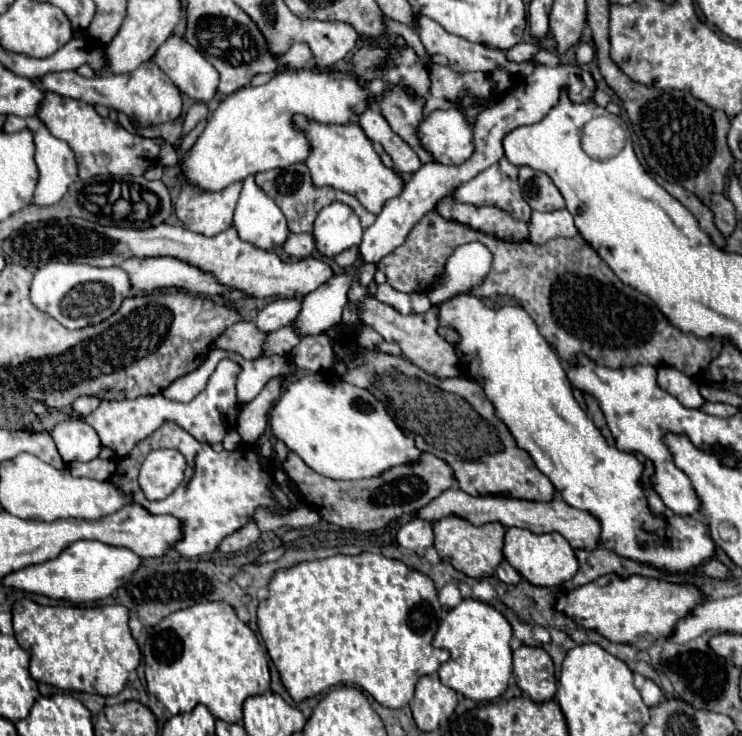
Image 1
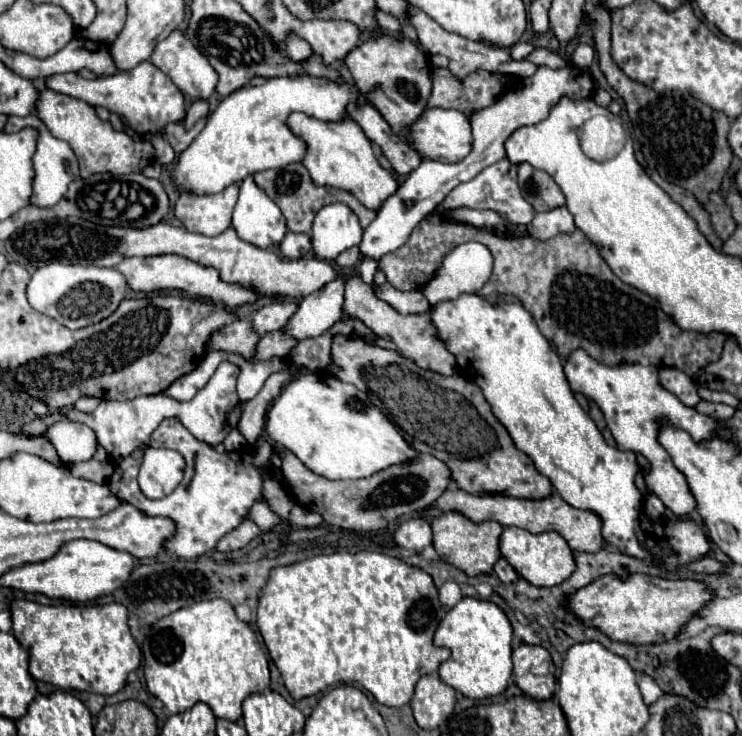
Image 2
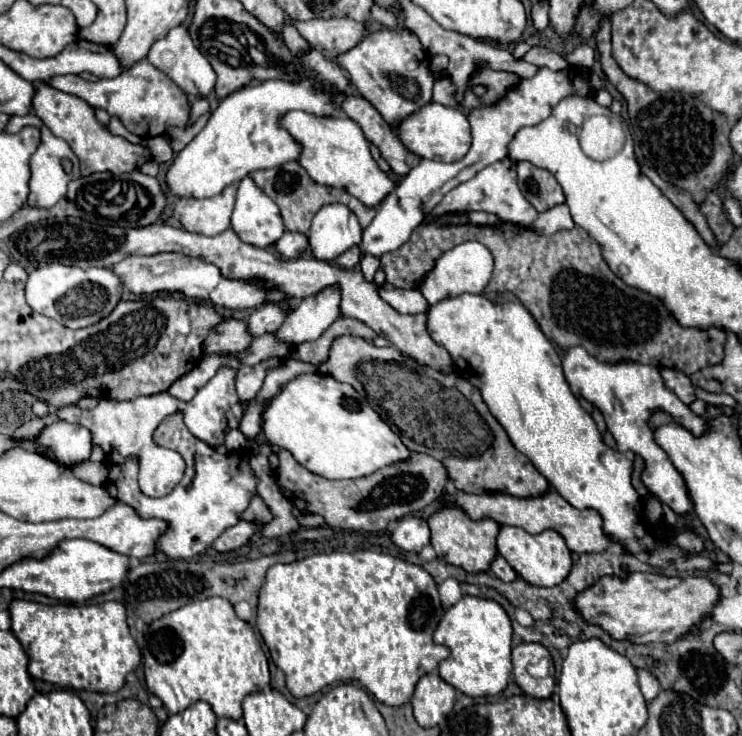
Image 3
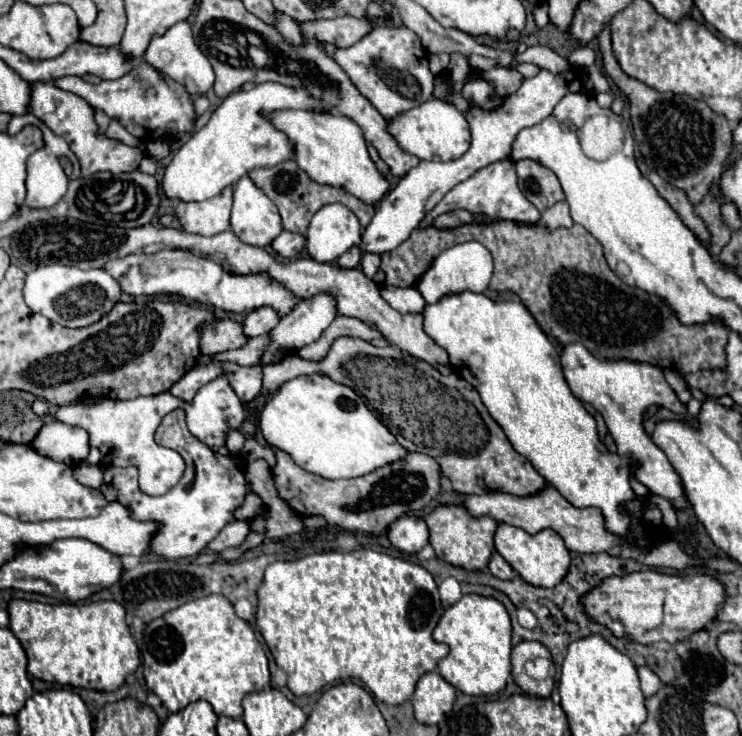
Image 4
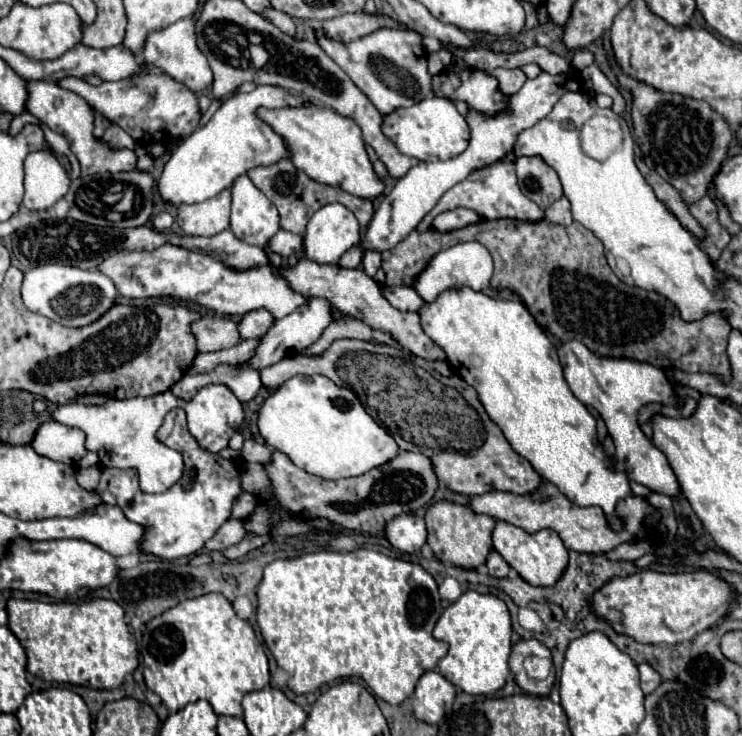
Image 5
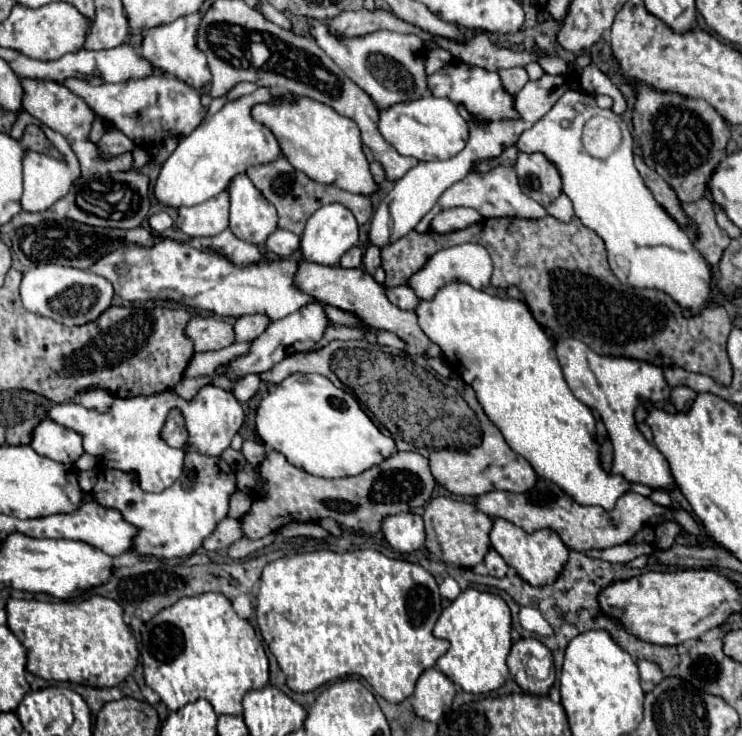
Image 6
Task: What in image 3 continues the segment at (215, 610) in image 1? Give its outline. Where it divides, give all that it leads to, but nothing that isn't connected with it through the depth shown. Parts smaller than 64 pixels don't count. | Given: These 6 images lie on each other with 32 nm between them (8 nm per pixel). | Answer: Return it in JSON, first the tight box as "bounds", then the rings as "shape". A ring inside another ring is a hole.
{"bounds":[142,596,270,720],"shape":[[[220,596],[196,600],[154,620],[146,632],[142,658],[146,686],[164,702],[170,714],[204,700],[216,716],[240,720],[244,696],[270,684],[268,658],[254,630]]]}

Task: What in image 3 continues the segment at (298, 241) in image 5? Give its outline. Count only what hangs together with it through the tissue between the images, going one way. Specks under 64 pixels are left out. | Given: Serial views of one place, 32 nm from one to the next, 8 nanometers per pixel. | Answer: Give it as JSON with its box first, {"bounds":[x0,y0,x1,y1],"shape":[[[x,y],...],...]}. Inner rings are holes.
{"bounds":[274,232,308,258],"shape":[[[284,232],[284,234],[276,240],[274,248],[276,248],[276,250],[280,252],[280,256],[284,256],[284,258],[298,258],[298,256],[302,256],[302,254],[306,252],[306,248],[308,248],[308,238],[306,238],[304,234]]]}

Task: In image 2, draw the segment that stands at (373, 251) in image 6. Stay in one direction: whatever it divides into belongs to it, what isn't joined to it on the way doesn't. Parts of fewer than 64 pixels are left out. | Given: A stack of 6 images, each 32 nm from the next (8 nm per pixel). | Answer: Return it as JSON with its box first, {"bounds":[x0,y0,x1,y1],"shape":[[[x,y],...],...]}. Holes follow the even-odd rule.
{"bounds":[360,258,378,284],"shape":[[[362,258],[360,260],[360,278],[370,284],[372,278],[374,278],[374,272],[378,270],[378,262],[372,260],[372,258]]]}

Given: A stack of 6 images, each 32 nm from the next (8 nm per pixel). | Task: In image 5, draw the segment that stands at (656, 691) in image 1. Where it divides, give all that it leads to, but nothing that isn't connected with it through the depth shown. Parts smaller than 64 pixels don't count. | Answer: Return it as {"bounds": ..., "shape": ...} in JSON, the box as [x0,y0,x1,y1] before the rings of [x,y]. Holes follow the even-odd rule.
{"bounds":[638,662,662,694],"shape":[[[642,662],[638,666],[640,675],[640,686],[642,686],[642,692],[644,694],[650,694],[656,690],[656,686],[662,682],[662,676],[658,674],[658,670],[654,666],[650,666],[648,662]]]}

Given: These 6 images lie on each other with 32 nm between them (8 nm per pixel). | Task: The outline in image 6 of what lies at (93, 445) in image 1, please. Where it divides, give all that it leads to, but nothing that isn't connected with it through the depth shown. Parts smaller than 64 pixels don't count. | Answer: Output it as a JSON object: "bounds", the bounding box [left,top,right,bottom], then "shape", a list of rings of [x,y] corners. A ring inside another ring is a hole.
{"bounds":[30,420,84,464],"shape":[[[42,420],[36,426],[30,446],[40,456],[52,458],[62,464],[74,464],[74,460],[84,454],[80,436],[76,436],[76,432],[56,424],[52,420]]]}

